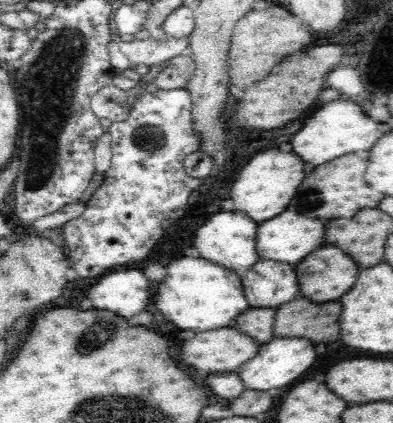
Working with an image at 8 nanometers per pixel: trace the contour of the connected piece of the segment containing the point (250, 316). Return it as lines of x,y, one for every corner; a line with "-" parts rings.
250,306
243,314
234,318
232,326
249,335
258,343
266,343
274,337
275,316
277,316
276,308
253,308

